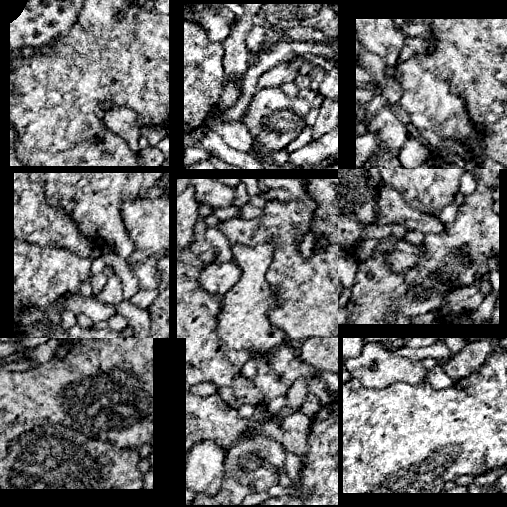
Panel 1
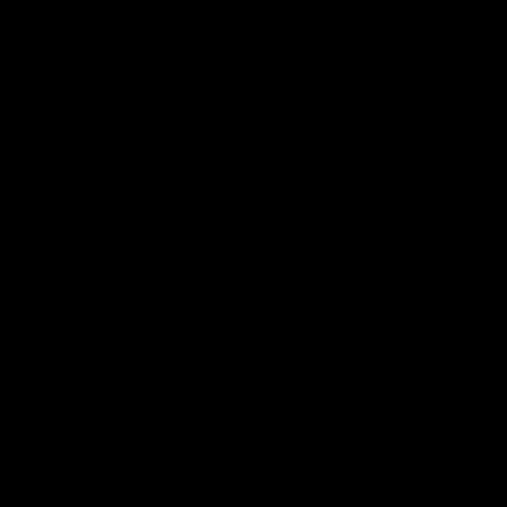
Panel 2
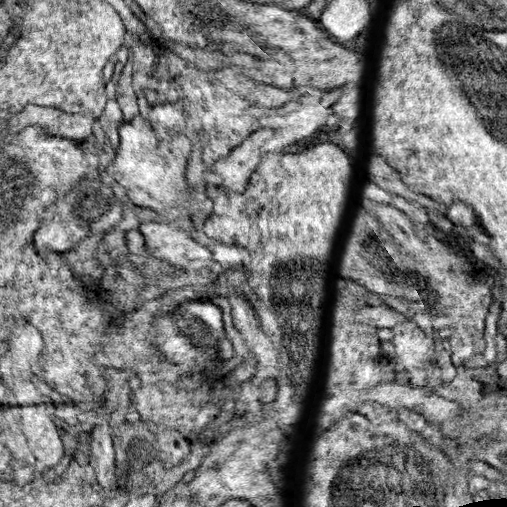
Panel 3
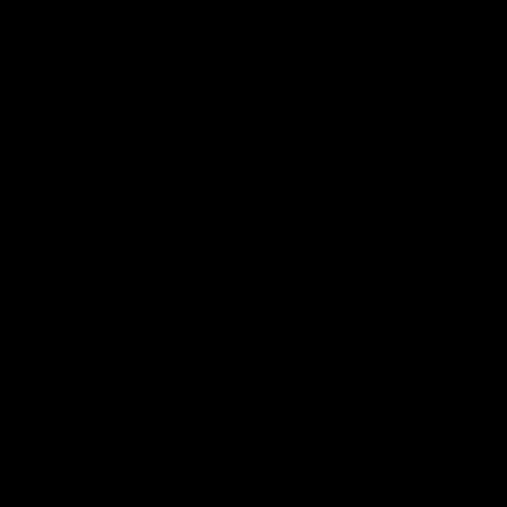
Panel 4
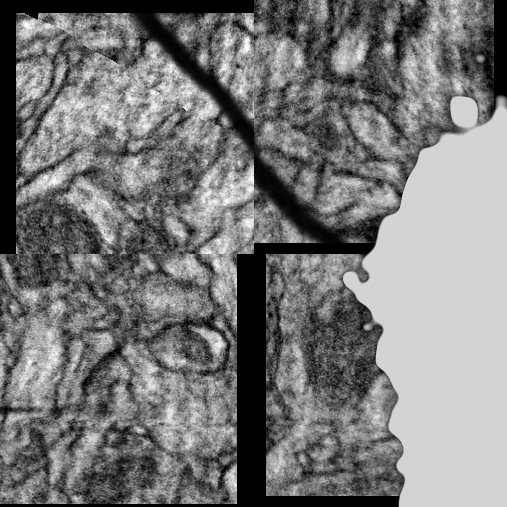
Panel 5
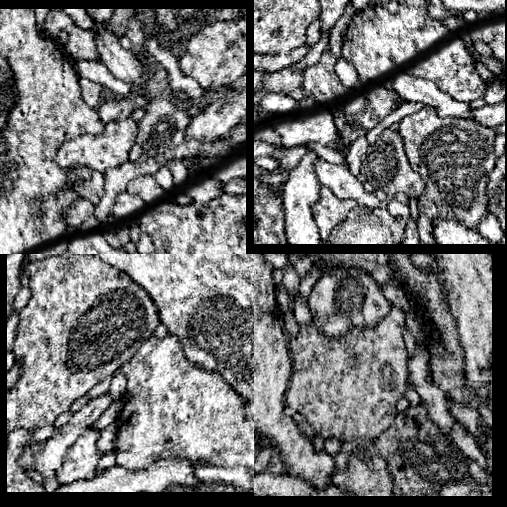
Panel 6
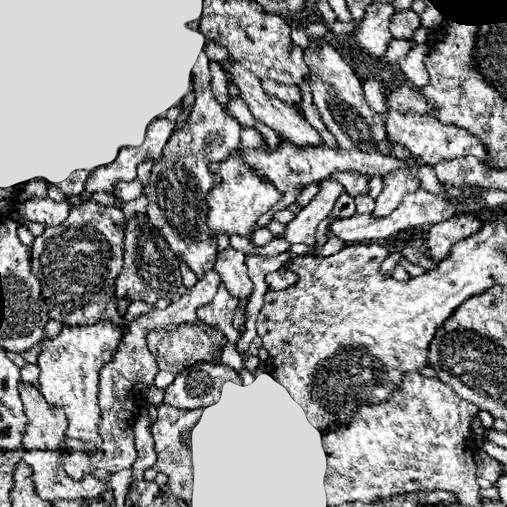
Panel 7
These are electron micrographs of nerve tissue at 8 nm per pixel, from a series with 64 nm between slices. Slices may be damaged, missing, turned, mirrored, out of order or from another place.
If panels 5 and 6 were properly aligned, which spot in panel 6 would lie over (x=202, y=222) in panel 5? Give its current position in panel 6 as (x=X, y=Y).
(x=336, y=148)

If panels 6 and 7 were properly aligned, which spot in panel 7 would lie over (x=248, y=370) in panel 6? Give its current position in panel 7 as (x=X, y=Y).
(x=332, y=414)

